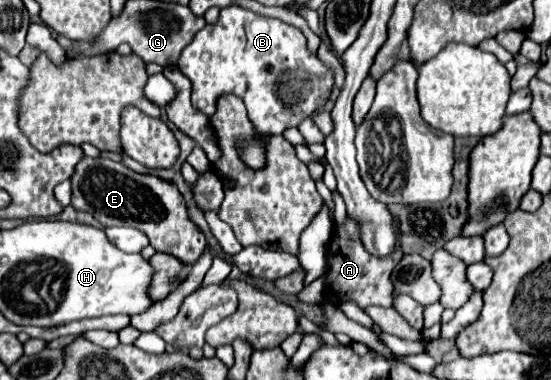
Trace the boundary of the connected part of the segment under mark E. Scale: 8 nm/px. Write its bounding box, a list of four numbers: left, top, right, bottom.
[72,157,206,265]

